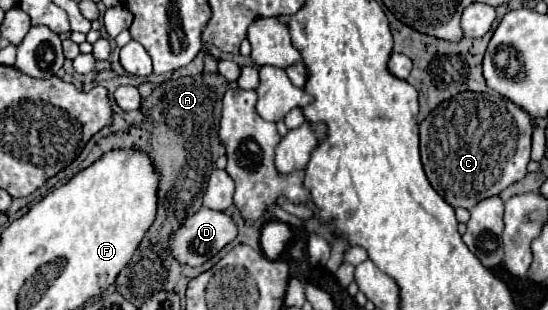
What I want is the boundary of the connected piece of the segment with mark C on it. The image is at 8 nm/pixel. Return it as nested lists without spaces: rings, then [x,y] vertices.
[[[472,93],[456,95],[440,103],[422,123],[420,123],[420,155],[424,173],[434,187],[434,191],[452,207],[472,209],[478,201],[500,195],[508,185],[524,179],[526,165],[530,161],[530,137],[532,123],[530,115],[516,107],[512,101],[496,93]]]

